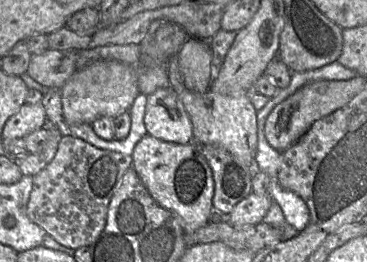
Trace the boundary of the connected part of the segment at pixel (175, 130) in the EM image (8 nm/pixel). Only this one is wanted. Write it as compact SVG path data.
M171 86L147 96L144 124L148 134L162 141L178 144L193 141L191 119Z

